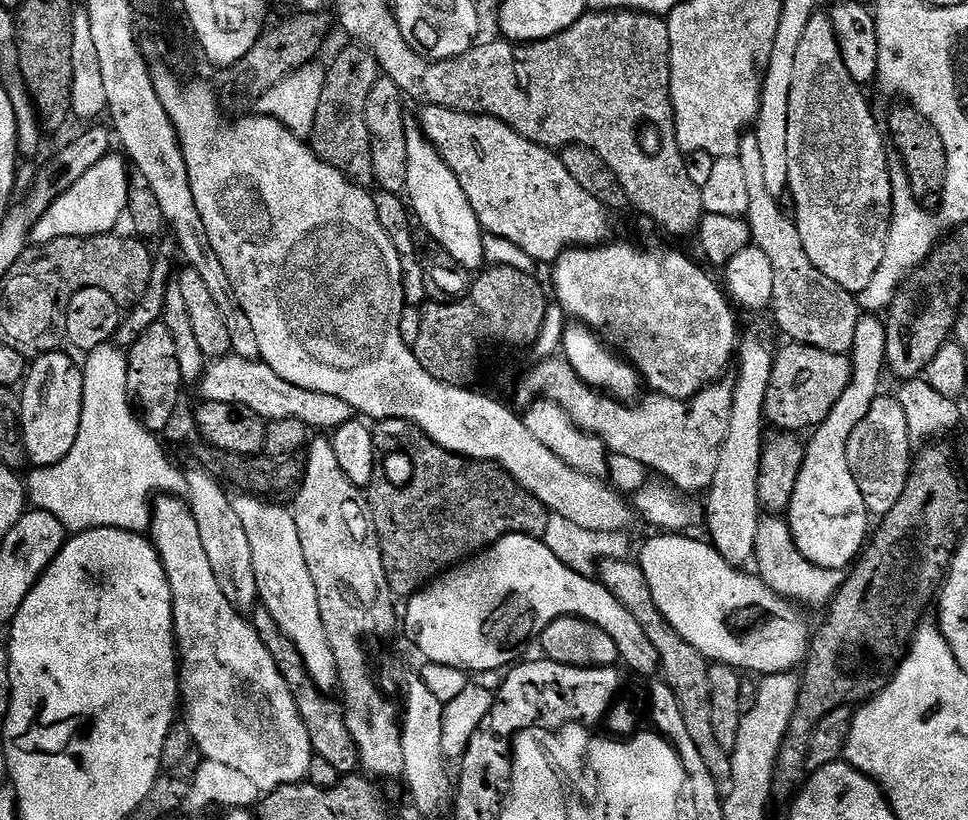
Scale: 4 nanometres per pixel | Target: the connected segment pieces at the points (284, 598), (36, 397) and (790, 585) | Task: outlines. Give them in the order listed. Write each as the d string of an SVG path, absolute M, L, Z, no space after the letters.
M236 494L231 502L246 530L250 554L254 554L254 578L258 578L259 603L263 611L278 622L280 635L296 647L317 688L335 689L340 683L338 666L334 662L334 650L330 650L330 641L326 639L326 626L322 626L318 590L314 590L314 578L310 578L310 569L302 554L302 538L298 538L295 515L287 507L255 495Z
M64 350L48 352L44 356L35 357L34 363L26 373L20 397L20 421L24 431L24 445L28 451L28 459L36 468L48 468L52 464L62 462L66 454L74 446L78 438L78 426L82 422L82 386L84 385L83 371L75 364Z
M768 514L760 521L757 530L757 544L754 557L755 563L760 563L760 572L758 571L759 579L764 581L772 592L784 597L785 600L791 600L797 605L805 606L809 604L810 607L816 608L827 605L832 597L836 595L836 589L844 583L846 576L843 571L834 568L819 568L811 564L804 555L798 550L796 543L792 538L792 531L788 529L787 519L781 518L776 514Z

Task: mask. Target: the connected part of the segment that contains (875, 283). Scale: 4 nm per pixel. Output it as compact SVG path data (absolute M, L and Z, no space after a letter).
M900 162L893 163L889 167L889 172L892 179L892 225L888 231L886 254L882 254L882 262L878 270L874 270L874 278L870 278L870 286L866 286L866 290L858 293L858 303L868 314L887 313L900 283L932 255L934 245L937 243L936 235L940 232L939 222L911 192L904 165Z

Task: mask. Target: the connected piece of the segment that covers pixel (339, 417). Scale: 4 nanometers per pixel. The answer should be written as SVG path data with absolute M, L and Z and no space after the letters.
M235 354L223 356L221 360L211 361L205 367L203 376L198 381L198 389L210 404L236 404L240 408L248 408L258 414L266 422L294 418L308 425L309 429L328 428L335 430L354 419L352 407L338 398L314 390L302 390L302 386L294 386L286 382L286 378L278 378L274 370L263 360L247 360Z

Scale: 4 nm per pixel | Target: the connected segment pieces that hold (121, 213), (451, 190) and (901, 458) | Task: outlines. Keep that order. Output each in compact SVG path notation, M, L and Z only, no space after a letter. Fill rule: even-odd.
M110 154L92 167L87 174L62 198L50 206L50 210L36 223L32 231L32 240L37 245L49 244L51 240L67 236L106 236L117 231L116 223L125 219L128 211L128 178L129 165L123 155ZM125 164L125 165L124 165Z
M409 126L406 130L406 158L404 192L411 215L418 221L419 227L421 224L440 243L437 244L439 251L450 254L450 258L454 258L454 262L458 262L463 268L483 269L486 233L474 214L474 206L470 206L470 198L466 198L458 178L454 178L454 170L446 166L438 150L418 126Z
M895 395L877 396L866 418L862 418L854 434L850 434L846 458L850 462L850 474L854 476L858 490L862 490L862 502L866 502L869 513L876 518L888 516L906 489L914 459L914 445L907 432L906 414Z

